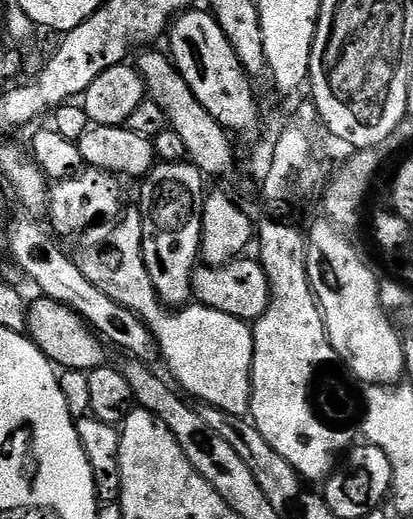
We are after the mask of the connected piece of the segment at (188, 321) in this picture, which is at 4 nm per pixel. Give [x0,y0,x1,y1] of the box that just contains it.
[78,208,252,417]

